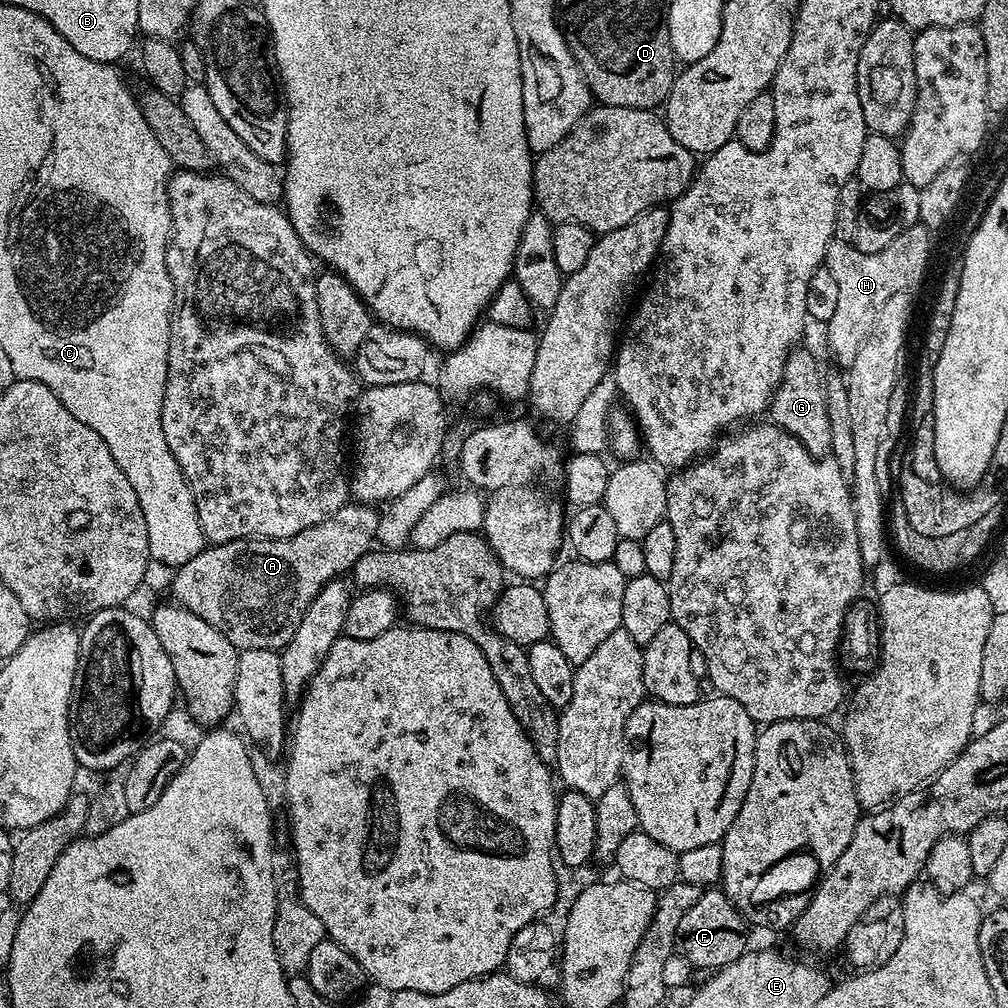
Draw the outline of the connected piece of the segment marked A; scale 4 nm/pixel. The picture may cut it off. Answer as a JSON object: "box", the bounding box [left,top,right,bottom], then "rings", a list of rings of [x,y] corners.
{"box":[171,502,380,650],"rings":[[[349,502],[343,504],[333,516],[326,518],[326,522],[318,522],[318,526],[310,526],[310,530],[302,530],[302,534],[294,534],[290,538],[253,538],[206,546],[194,558],[183,561],[175,569],[171,599],[181,608],[190,610],[190,614],[198,614],[202,622],[214,626],[214,630],[221,632],[237,650],[279,650],[290,642],[294,630],[298,630],[298,622],[302,622],[302,614],[306,614],[306,606],[310,606],[318,590],[322,590],[322,586],[331,580],[351,573],[358,558],[373,551],[377,543],[379,521],[380,512],[373,505]]]}

